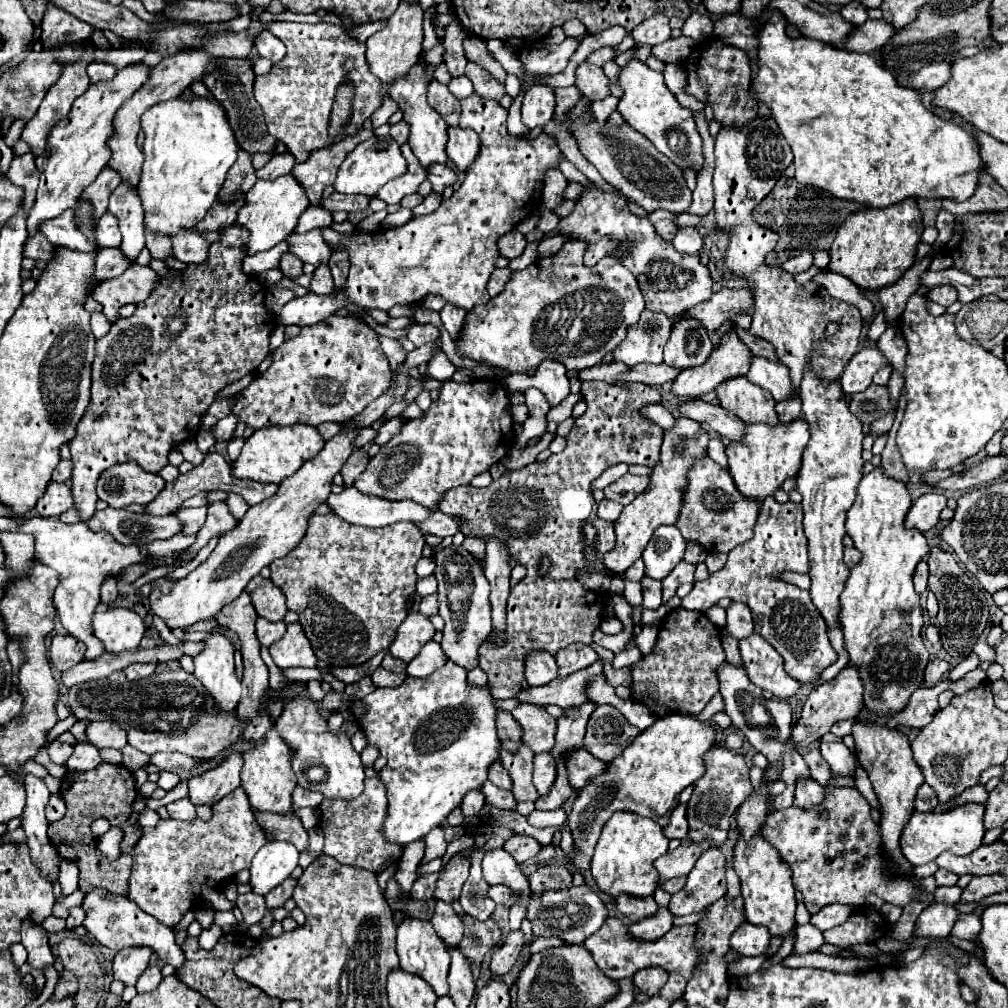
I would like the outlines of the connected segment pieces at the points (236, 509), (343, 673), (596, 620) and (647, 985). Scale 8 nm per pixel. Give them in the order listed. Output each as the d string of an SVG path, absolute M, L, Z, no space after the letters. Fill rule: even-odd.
M230 493L230 499L226 501L226 505L230 507L230 511L236 519L242 519L244 513L250 509L250 505L244 499L240 499L240 495L234 495L234 493Z
M380 651L376 657L372 657L372 659L366 661L364 665L358 665L358 667L334 667L330 673L332 673L338 681L342 681L342 683L346 683L346 685L348 685L348 683L354 683L354 681L360 681L362 677L372 675L376 667L380 667L384 655L386 655L386 651Z
M584 381L580 393L582 393L582 397L584 397L588 409L586 409L586 413L584 413L582 417L576 419L576 423L574 423L570 435L566 437L568 445L566 445L566 449L564 449L562 453L550 455L550 457L548 457L546 461L542 461L542 463L536 461L536 463L530 463L530 465L526 465L526 467L522 467L522 469L506 471L500 479L494 479L494 481L492 481L488 487L484 487L484 489L478 489L478 487L472 487L472 485L462 485L462 487L450 489L450 491L444 495L444 499L440 501L440 511L442 511L442 513L448 513L450 517L454 515L454 517L460 521L460 533L464 533L464 535L474 535L474 537L480 537L480 539L484 539L484 541L488 541L490 537L496 537L498 541L506 541L506 543L508 543L508 553L510 553L510 557L512 557L518 565L526 567L526 571L528 571L528 575L530 575L530 580L525 577L516 587L510 589L506 607L506 643L504 643L504 645L488 645L488 643L480 645L480 657L478 657L480 663L478 663L478 667L488 675L488 687L492 689L492 697L494 697L494 699L510 699L510 697L514 697L514 695L520 691L520 685L522 685L522 681L524 681L524 657L526 657L526 653L538 649L538 651L548 651L548 653L554 655L558 649L568 647L568 645L572 645L572 643L588 643L588 645L592 643L592 633L594 633L594 629L600 625L600 619L602 619L602 615L604 615L604 613L602 613L602 611L604 611L604 599L602 599L598 593L584 589L582 583L576 579L576 573L578 573L578 571L606 571L602 559L604 559L604 553L608 553L608 551L612 549L612 545L614 545L614 525L608 523L608 521L604 521L604 519L600 519L600 517L596 515L598 505L596 505L596 501L594 501L594 497L592 497L592 481L596 481L608 467L618 465L618 463L646 465L646 467L652 469L652 465L656 465L656 461L660 461L660 445L662 445L662 439L664 439L664 429L660 429L654 421L648 421L646 417L640 415L640 409L642 409L644 405L662 403L662 393L660 393L658 389L648 387L648 385L644 385L644 383L608 385L608 383L602 383L602 381Z
M648 967L648 969L642 969L634 975L634 985L650 997L658 995L666 981L668 981L668 973L660 967Z

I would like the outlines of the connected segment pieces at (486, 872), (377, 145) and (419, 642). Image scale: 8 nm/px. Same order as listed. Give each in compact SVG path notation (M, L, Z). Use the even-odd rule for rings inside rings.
M492 849L484 853L482 875L488 885L508 885L510 889L522 893L524 903L530 901L530 893L528 893L530 885L526 881L526 875L504 849Z
M372 137L360 145L356 145L356 149L348 153L348 157L344 159L344 163L338 169L334 189L340 193L346 193L346 195L360 193L366 197L374 197L382 185L386 185L388 181L392 181L404 173L406 173L406 159L402 157L398 143L392 137L386 137L386 139Z
M410 613L404 623L398 627L396 639L390 647L390 655L410 663L422 649L424 643L428 643L434 637L436 629L430 623L430 619L422 613Z

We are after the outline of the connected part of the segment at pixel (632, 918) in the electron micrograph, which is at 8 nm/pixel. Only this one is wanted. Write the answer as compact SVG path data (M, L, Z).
M620 895L616 901L616 907L630 923L642 921L644 917L652 917L652 913L656 913L656 909L658 909L654 897L638 899L638 897L628 897L628 895L626 897Z

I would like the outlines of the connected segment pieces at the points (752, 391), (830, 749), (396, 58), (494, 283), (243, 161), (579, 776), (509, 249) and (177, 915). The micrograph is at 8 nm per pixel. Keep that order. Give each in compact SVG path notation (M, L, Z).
M746 377L724 381L716 387L716 395L724 409L732 411L746 423L778 423L774 411L776 401L772 399L772 395L758 385L752 385Z
M820 743L822 757L830 763L836 775L854 775L858 759L848 751L844 743Z
M400 1L396 13L386 21L386 27L378 33L374 33L368 41L366 41L366 59L370 65L370 71L382 81L382 89L384 93L388 93L390 83L394 81L394 77L404 77L408 75L408 71L418 63L420 53L422 53L422 7L420 3L408 3L408 1Z
M506 267L506 269L494 269L494 273L492 273L490 281L488 281L488 293L490 293L490 297L502 293L506 281L510 279L510 273L512 273L512 271L510 271L508 267Z
M240 151L236 163L228 171L228 177L220 189L222 203L228 203L230 199L234 201L236 193L246 193L254 183L256 183L256 173L254 173L254 167L250 163L250 153Z
M584 747L568 753L568 781L572 781L574 791L582 789L588 783L588 779L600 775L604 769L606 763L592 757Z
M512 229L504 237L500 237L498 249L500 249L500 257L506 257L506 259L520 257L522 251L526 249L526 237L518 229Z
M242 787L234 789L230 795L226 795L222 801L218 801L212 807L212 819L202 821L176 821L176 819L160 819L156 827L144 827L142 837L134 847L134 865L132 865L132 877L130 877L130 893L128 899L134 901L140 909L156 917L166 927L176 927L178 921L184 917L184 913L190 909L190 897L200 897L202 885L218 885L224 879L234 877L240 869L248 869L252 857L258 853L258 849L266 843L266 835L262 827L256 823L248 797L244 795Z

